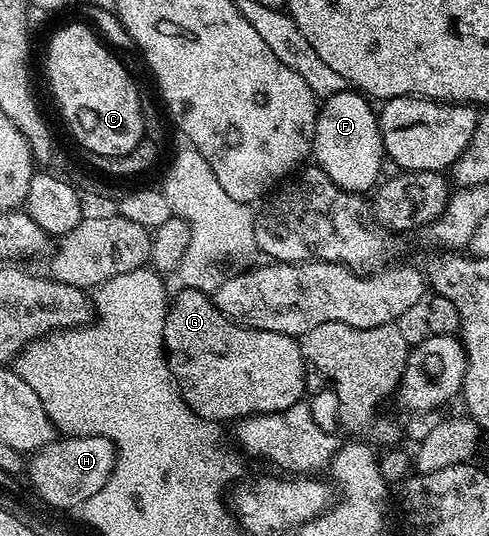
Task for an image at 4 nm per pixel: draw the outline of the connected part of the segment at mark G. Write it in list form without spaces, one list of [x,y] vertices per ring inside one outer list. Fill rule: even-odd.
[[[183,288],[177,293],[179,296],[173,297],[172,303],[169,305],[166,321],[164,322],[164,342],[166,343],[166,351],[170,362],[170,372],[178,381],[178,387],[182,389],[182,396],[186,400],[186,405],[196,414],[200,414],[205,420],[216,420],[219,422],[237,422],[248,416],[261,416],[265,412],[282,412],[288,406],[299,403],[303,399],[302,396],[306,392],[306,372],[308,373],[308,365],[306,359],[302,357],[301,343],[295,337],[285,336],[279,332],[272,330],[256,330],[255,328],[244,328],[237,324],[235,320],[229,320],[220,309],[214,305],[213,299],[207,293],[196,290],[195,288]]]

